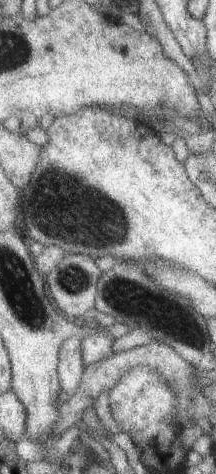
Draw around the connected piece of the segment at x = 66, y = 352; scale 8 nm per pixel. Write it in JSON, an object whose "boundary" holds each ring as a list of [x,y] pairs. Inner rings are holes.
{"boundary":[[[82,336],[70,338],[63,346],[61,354],[61,366],[59,369],[62,388],[69,394],[75,394],[81,386],[81,380],[85,376],[86,364],[83,354]]]}

